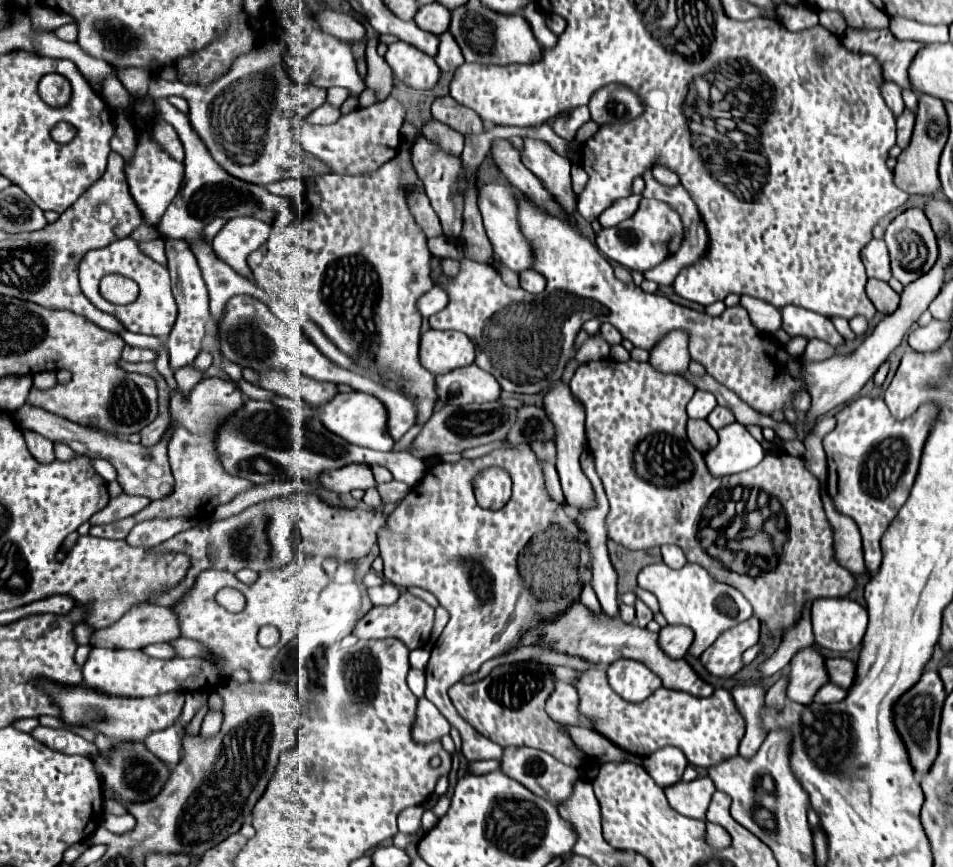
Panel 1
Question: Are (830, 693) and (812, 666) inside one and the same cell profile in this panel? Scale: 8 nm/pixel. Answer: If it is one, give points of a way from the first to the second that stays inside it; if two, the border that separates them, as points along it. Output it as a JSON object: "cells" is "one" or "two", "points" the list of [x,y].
{"cells":"two","points":[[814,703],[814,699],[817,695],[817,692],[819,692],[819,690],[830,681]]}

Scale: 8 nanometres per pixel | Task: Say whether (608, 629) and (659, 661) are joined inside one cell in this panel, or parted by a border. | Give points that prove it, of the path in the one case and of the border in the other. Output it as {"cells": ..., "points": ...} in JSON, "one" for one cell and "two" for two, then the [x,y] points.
{"cells":"one","points":[[651,646]]}

